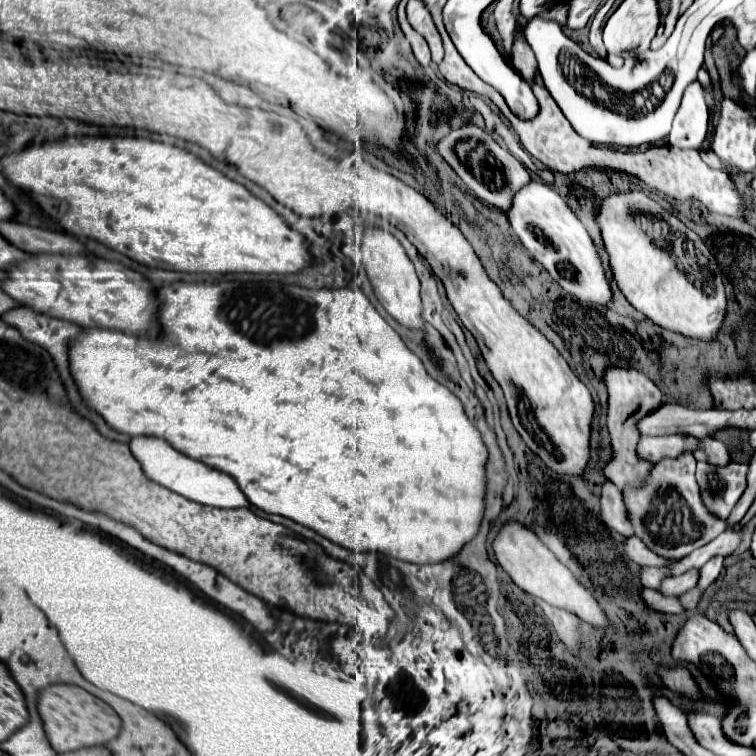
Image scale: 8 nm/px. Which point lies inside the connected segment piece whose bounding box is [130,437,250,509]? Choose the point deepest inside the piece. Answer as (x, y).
(160, 461)

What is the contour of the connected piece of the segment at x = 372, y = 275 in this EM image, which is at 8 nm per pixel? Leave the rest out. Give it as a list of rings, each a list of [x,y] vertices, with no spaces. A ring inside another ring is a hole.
[[[366,227],[364,239],[362,239],[362,257],[364,257],[362,259],[364,269],[368,273],[368,279],[374,287],[374,293],[376,293],[378,301],[382,303],[382,307],[404,327],[420,329],[420,325],[424,323],[422,301],[420,301],[420,281],[418,281],[414,265],[408,259],[400,241],[384,229]]]

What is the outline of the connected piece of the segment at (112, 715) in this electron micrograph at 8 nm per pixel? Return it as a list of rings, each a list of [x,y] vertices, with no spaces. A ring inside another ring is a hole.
[[[50,685],[42,689],[38,695],[38,713],[44,721],[48,741],[56,749],[56,753],[76,751],[80,747],[92,745],[106,745],[120,733],[122,727],[122,719],[110,705],[76,685]]]

